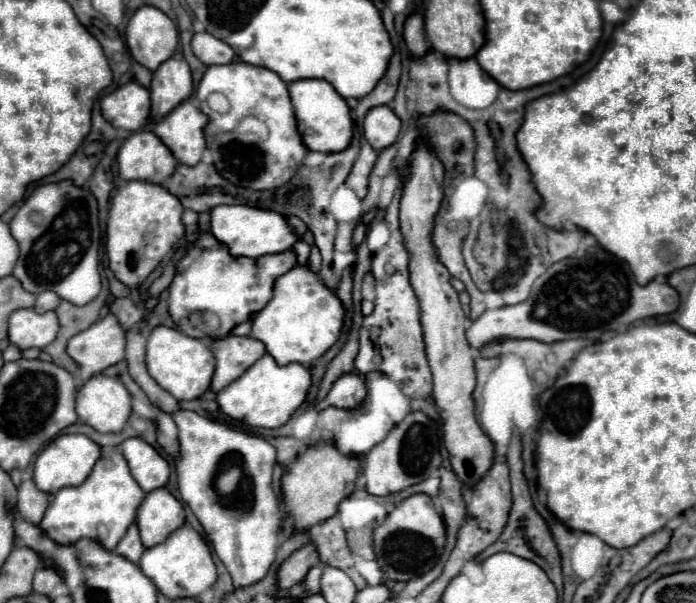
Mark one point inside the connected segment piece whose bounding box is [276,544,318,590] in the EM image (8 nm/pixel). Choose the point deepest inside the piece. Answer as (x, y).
(293, 569)

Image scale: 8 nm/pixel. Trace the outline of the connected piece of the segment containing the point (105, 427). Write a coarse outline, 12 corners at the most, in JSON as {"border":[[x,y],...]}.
{"border":[[96,374],[76,394],[76,414],[96,432],[120,432],[130,394]]}

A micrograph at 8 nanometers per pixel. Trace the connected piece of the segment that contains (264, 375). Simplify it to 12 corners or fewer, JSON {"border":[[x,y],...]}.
{"border":[[264,354],[218,392],[220,410],[280,428],[304,402],[308,368]]}

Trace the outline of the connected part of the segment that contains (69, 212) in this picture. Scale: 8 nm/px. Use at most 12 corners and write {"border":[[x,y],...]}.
{"border":[[68,180],[12,218],[12,276],[84,306],[98,296],[98,204]]}

